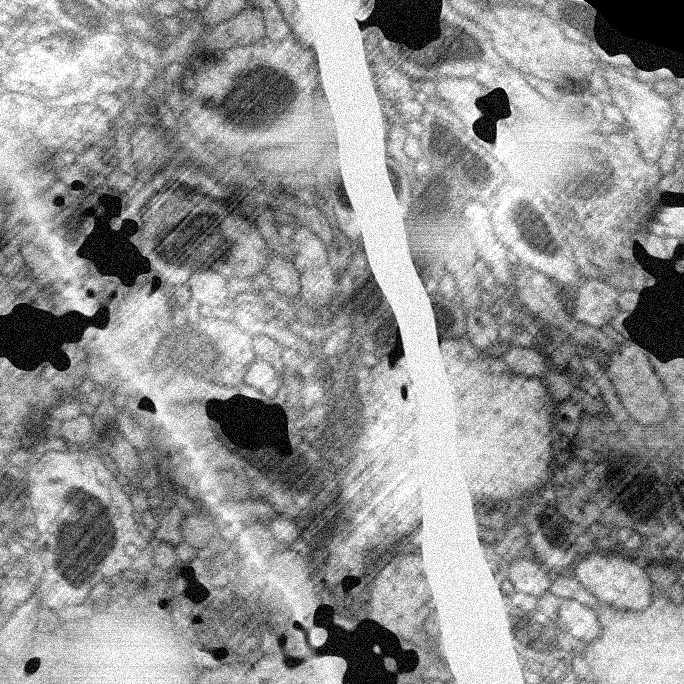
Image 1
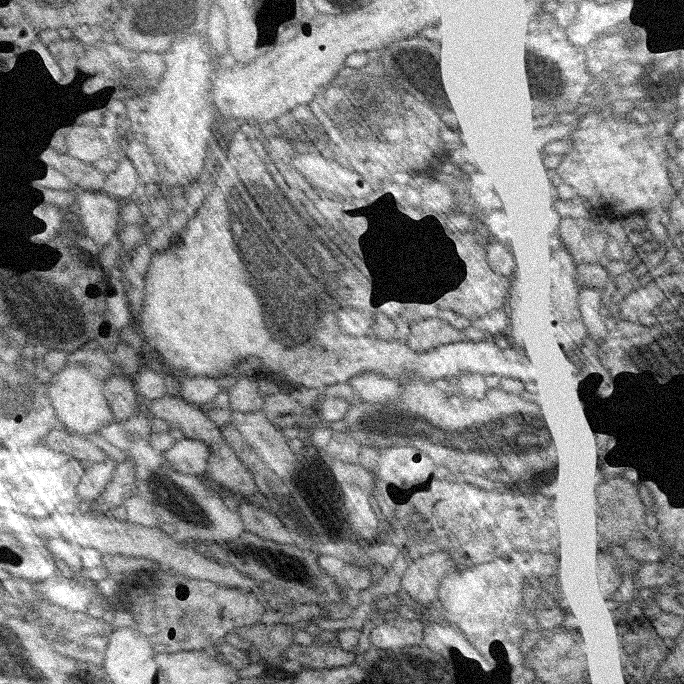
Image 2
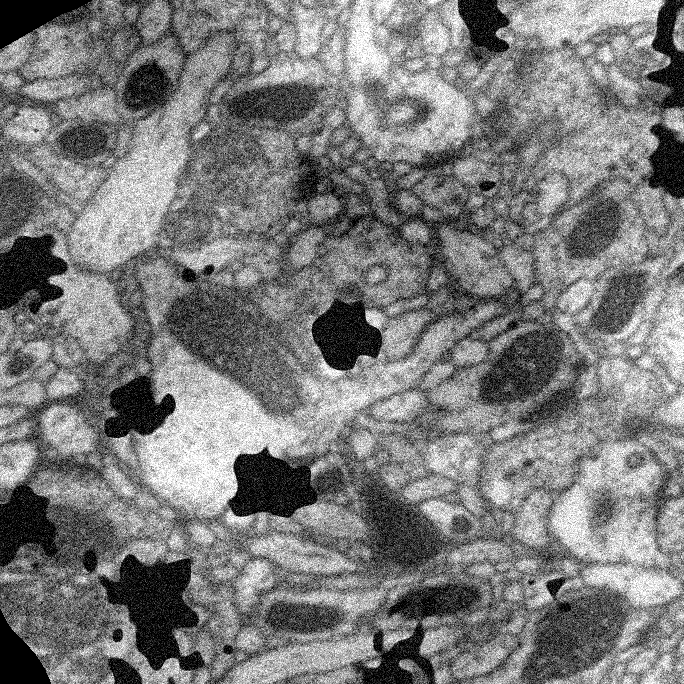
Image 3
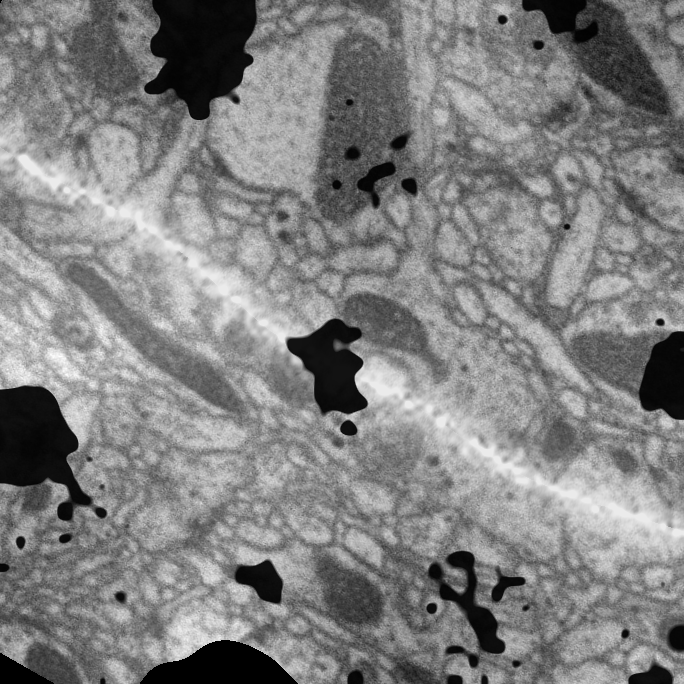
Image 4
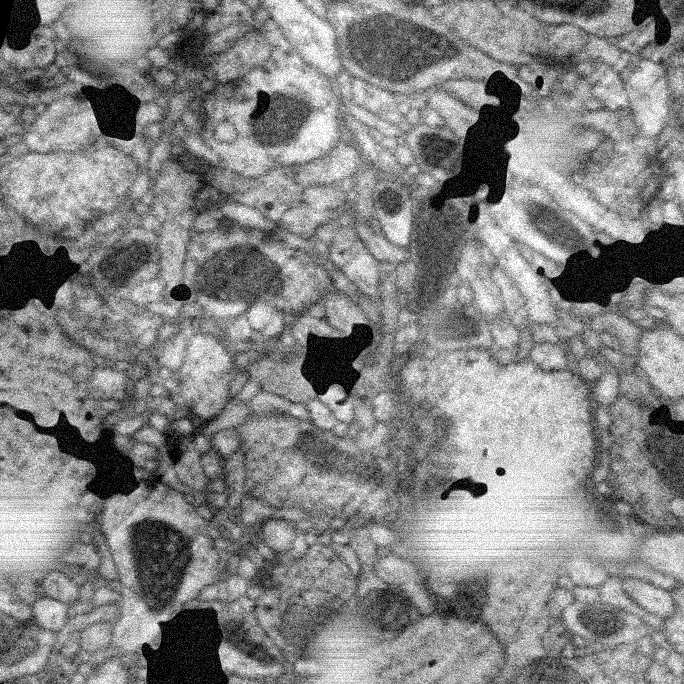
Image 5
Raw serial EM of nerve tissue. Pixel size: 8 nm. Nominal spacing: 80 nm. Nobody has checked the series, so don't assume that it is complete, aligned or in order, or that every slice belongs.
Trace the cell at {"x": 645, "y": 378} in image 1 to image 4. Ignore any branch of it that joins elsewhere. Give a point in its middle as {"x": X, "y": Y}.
{"x": 116, "y": 150}

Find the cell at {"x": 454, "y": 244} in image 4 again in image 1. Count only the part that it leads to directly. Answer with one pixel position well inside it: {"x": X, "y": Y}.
{"x": 219, "y": 350}

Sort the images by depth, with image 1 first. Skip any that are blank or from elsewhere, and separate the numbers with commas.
1, 5, 3, 2, 4

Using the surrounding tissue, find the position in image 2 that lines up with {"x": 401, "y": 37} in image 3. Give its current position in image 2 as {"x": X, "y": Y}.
{"x": 653, "y": 86}

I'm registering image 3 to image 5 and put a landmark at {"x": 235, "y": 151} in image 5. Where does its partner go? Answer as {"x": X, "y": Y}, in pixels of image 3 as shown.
{"x": 614, "y": 456}

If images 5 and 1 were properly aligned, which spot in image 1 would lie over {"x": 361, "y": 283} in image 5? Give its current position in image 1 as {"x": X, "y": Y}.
{"x": 310, "y": 275}

